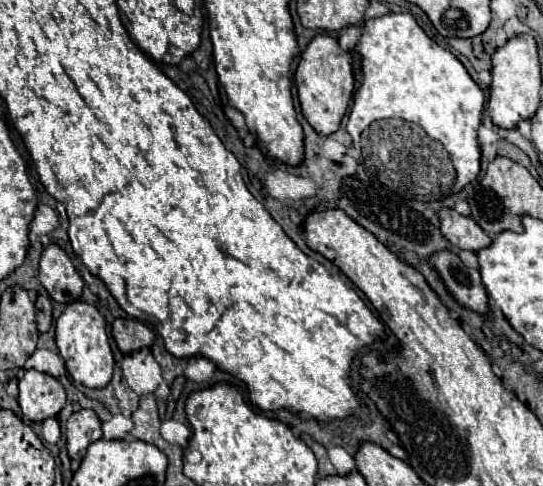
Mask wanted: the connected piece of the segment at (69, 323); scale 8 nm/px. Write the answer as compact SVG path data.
M72 301L66 305L64 313L56 321L56 345L62 359L66 361L68 373L76 383L96 389L110 383L114 371L114 357L106 335L106 321L94 305L88 305L84 301Z

